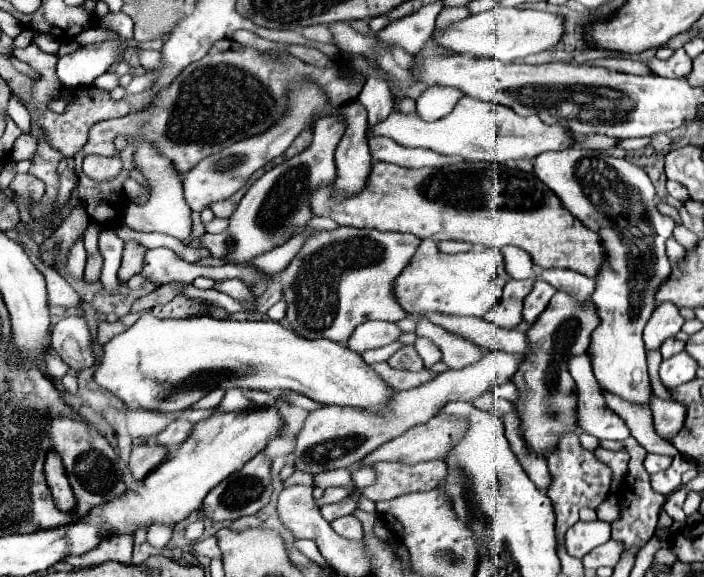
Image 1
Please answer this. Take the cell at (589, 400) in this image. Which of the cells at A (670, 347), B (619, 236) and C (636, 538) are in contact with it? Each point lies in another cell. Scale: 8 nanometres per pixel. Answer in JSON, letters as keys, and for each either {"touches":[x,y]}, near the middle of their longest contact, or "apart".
{"A":"apart","B":{"touches":[593,371]},"C":{"touches":[614,440]}}

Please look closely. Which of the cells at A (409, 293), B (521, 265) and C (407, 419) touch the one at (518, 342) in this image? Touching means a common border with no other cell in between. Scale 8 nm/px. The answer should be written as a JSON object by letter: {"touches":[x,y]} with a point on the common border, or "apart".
{"A":{"touches":[452,315]},"B":"apart","C":{"touches":[506,351]}}

